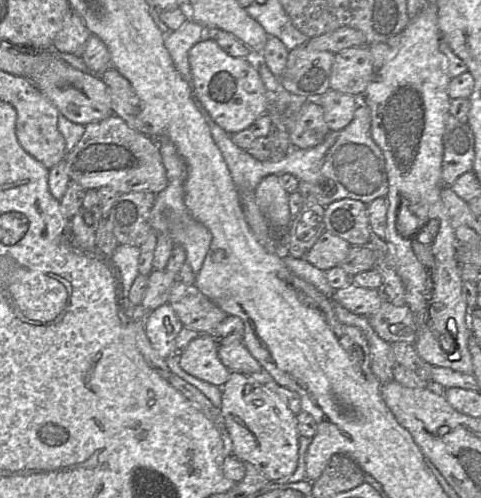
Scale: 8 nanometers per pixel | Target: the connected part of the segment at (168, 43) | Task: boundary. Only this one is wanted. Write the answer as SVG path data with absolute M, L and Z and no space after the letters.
M189 18L178 30L171 31L165 35L165 47L172 58L173 64L184 79L191 81L190 85L192 85L192 80L189 64L189 51L197 42L206 37L206 29L207 28L200 23Z

